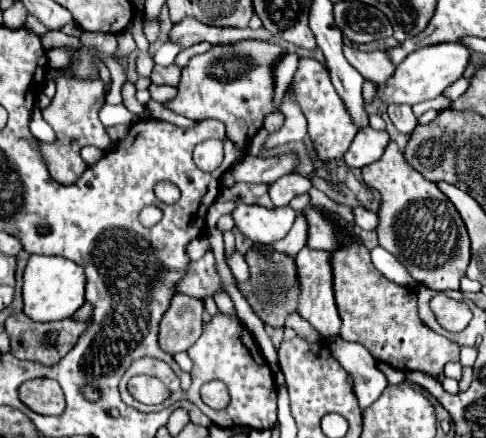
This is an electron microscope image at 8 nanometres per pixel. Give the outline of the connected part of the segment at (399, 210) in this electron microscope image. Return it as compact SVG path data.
M394 141L388 143L376 163L362 167L362 179L382 195L378 209L380 245L390 251L418 283L434 291L460 289L460 277L466 273L470 261L470 241L464 221L450 199L408 165Z

